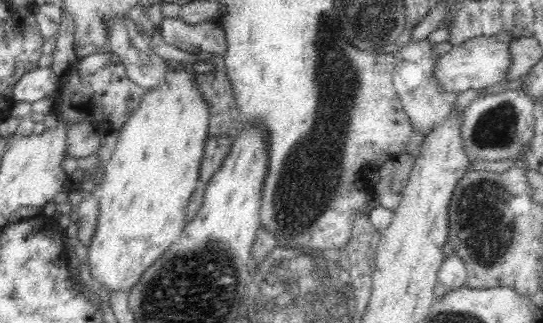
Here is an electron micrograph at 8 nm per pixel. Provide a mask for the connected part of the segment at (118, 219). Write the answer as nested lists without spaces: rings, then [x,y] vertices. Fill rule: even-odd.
[[[167,69],[167,81],[163,81],[157,89],[144,92],[139,107],[129,116],[129,119],[123,123],[123,127],[119,129],[116,149],[113,152],[111,159],[105,161],[104,175],[102,183],[99,187],[98,204],[99,211],[97,216],[97,223],[90,242],[87,247],[87,260],[86,264],[89,266],[89,275],[93,281],[96,281],[101,289],[107,292],[110,291],[126,291],[130,289],[141,279],[141,276],[157,259],[159,259],[173,242],[181,237],[183,228],[185,227],[185,207],[187,207],[191,194],[195,191],[198,184],[198,169],[201,156],[203,156],[203,145],[205,145],[206,129],[208,126],[209,116],[207,113],[206,105],[204,105],[199,92],[192,84],[195,74],[190,72],[180,71],[172,72]]]

